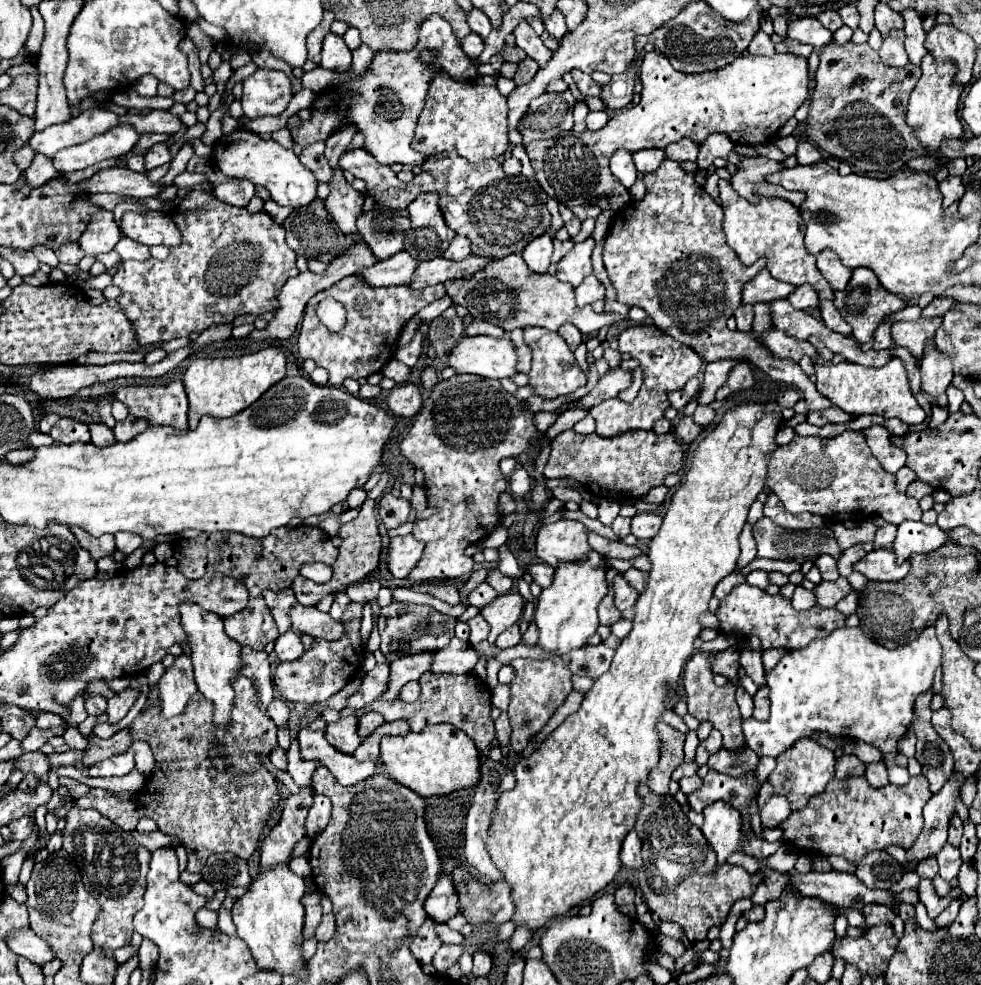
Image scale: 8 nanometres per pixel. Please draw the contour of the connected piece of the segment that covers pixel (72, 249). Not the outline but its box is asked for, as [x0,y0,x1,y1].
[55,242,85,266]

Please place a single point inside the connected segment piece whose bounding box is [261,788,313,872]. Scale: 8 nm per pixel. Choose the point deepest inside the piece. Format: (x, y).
(289, 830)

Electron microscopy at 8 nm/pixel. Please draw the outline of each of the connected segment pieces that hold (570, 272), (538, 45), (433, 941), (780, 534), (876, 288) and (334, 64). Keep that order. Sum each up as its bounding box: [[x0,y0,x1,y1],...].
[[557,236,595,288],[515,22,551,68],[411,920,441,964],[753,518,841,564],[833,268,905,344],[321,32,351,72]]

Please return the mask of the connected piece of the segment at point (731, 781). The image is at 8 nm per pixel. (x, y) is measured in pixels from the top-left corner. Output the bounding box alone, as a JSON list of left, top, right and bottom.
[687,772,757,834]

